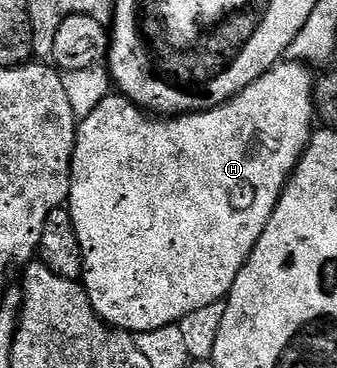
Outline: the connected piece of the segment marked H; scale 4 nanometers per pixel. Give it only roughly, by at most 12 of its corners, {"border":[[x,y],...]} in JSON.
{"border":[[227,104],[80,120],[80,283],[131,334],[225,301],[316,128]]}

